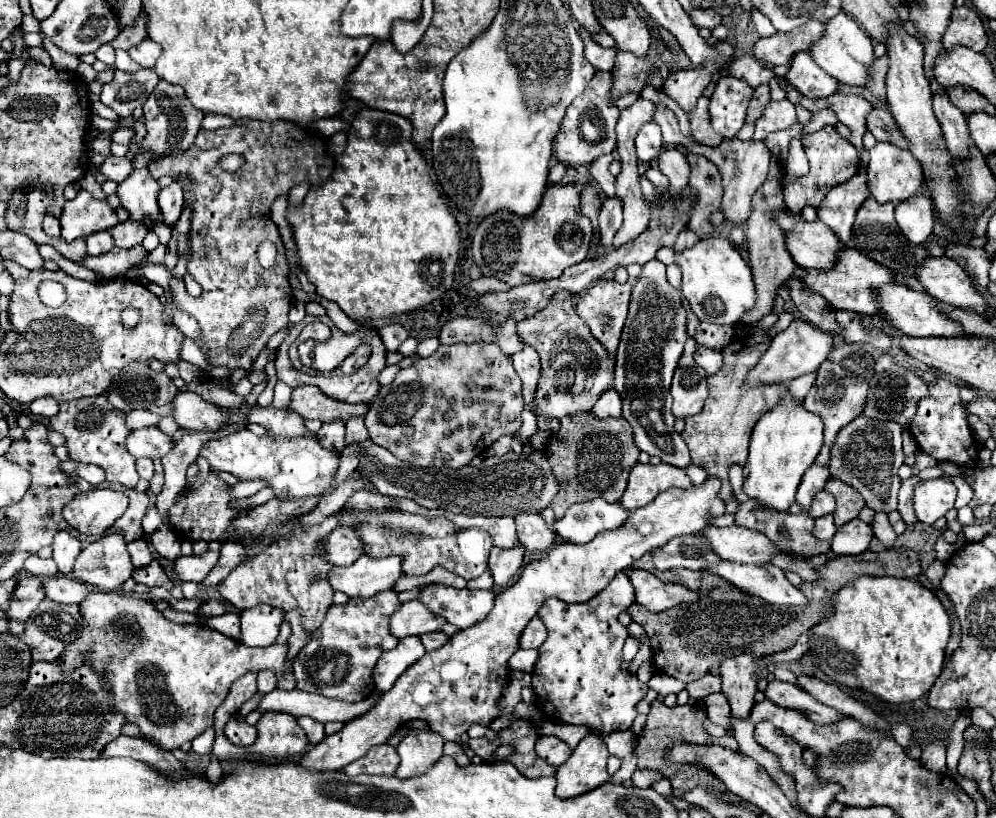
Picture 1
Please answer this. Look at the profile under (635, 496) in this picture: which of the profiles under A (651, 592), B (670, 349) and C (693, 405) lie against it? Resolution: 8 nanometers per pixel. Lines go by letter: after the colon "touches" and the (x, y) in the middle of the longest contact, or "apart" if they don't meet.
A: apart
B: touches (673, 464)
C: apart

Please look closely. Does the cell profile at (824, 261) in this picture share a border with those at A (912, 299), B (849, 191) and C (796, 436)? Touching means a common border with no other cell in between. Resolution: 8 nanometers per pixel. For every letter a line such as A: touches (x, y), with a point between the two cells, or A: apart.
A: apart
B: touches (832, 231)
C: apart

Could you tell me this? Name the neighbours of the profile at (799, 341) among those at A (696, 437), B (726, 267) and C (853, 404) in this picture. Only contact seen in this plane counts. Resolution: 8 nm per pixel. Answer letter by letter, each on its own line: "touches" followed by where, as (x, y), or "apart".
A: touches (755, 367)
B: apart
C: touches (827, 356)

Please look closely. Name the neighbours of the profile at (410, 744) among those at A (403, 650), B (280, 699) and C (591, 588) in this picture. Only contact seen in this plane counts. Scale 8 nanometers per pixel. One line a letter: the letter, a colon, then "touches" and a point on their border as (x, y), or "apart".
A: apart
B: apart
C: touches (437, 734)

